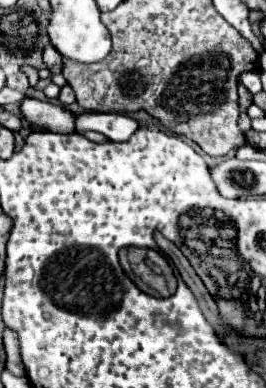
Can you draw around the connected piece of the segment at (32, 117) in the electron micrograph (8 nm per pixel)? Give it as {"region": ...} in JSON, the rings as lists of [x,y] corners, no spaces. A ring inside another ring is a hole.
{"region":[[[25,96],[19,102],[21,116],[33,126],[45,132],[75,132],[75,116],[63,106],[41,102],[37,98]]]}

